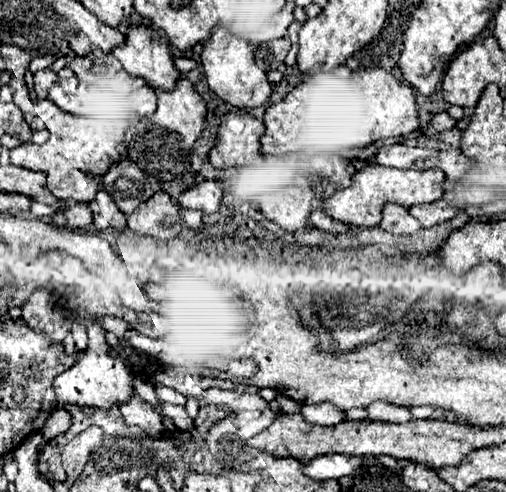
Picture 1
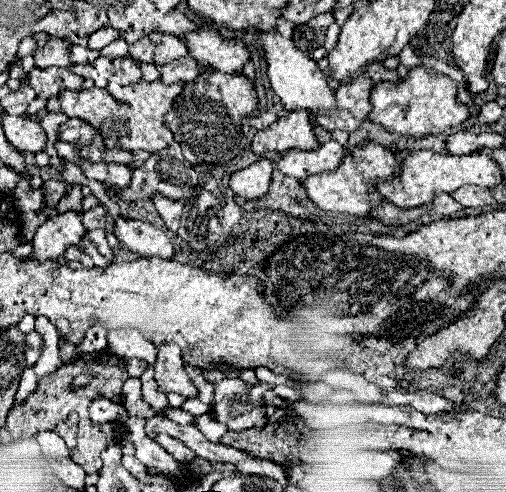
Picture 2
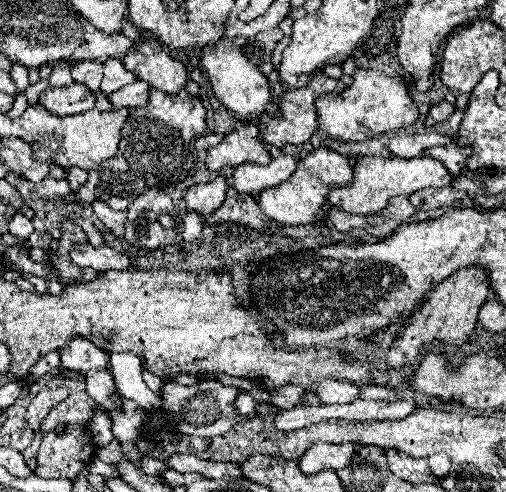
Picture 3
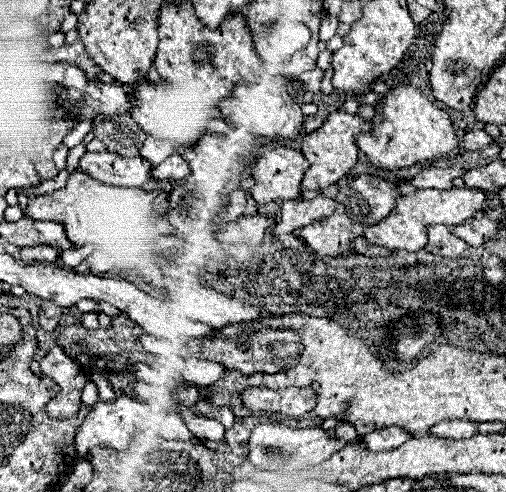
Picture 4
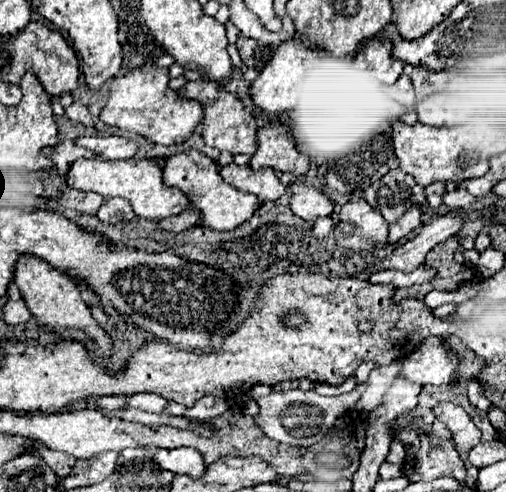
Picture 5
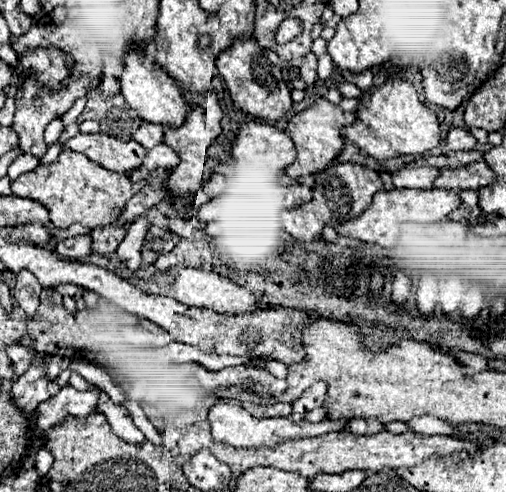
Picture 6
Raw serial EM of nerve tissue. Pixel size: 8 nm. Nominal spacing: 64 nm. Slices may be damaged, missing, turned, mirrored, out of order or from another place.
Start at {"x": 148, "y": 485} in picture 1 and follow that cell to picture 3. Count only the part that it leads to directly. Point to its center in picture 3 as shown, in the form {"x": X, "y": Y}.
{"x": 100, "y": 426}

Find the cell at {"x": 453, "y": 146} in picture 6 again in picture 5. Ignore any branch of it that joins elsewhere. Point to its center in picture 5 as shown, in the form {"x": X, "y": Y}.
{"x": 76, "y": 112}

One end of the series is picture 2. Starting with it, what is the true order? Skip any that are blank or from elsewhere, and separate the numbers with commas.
2, 3, 5, 1, 4, 6

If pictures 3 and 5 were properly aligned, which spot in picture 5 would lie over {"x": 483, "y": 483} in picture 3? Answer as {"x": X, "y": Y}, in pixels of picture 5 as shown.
{"x": 17, "y": 483}

